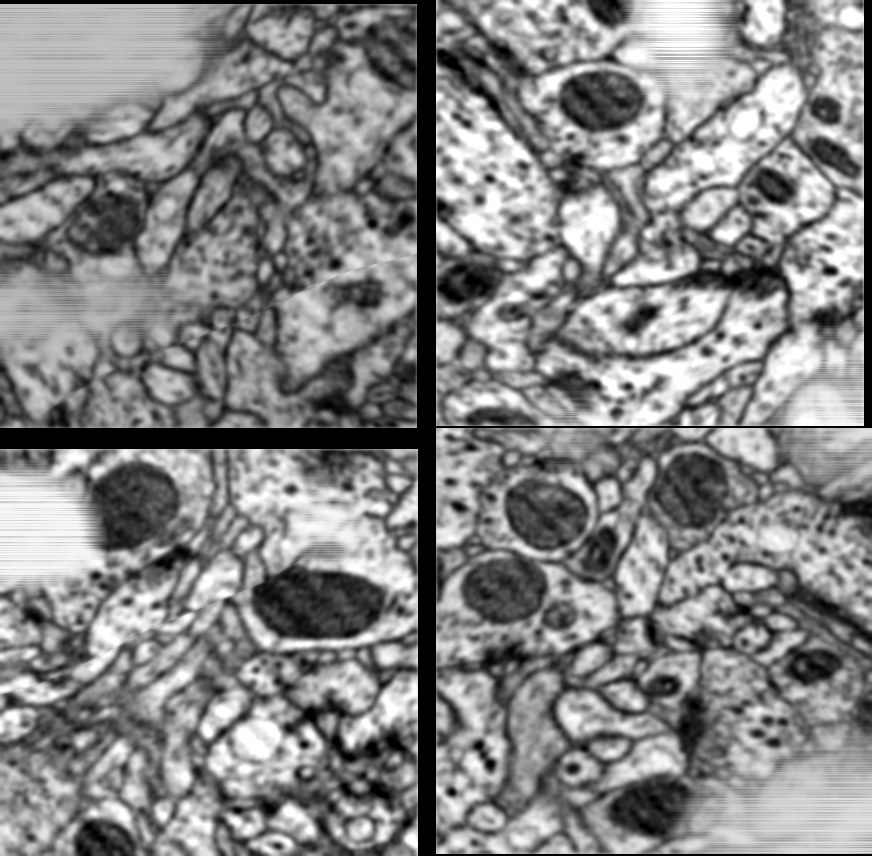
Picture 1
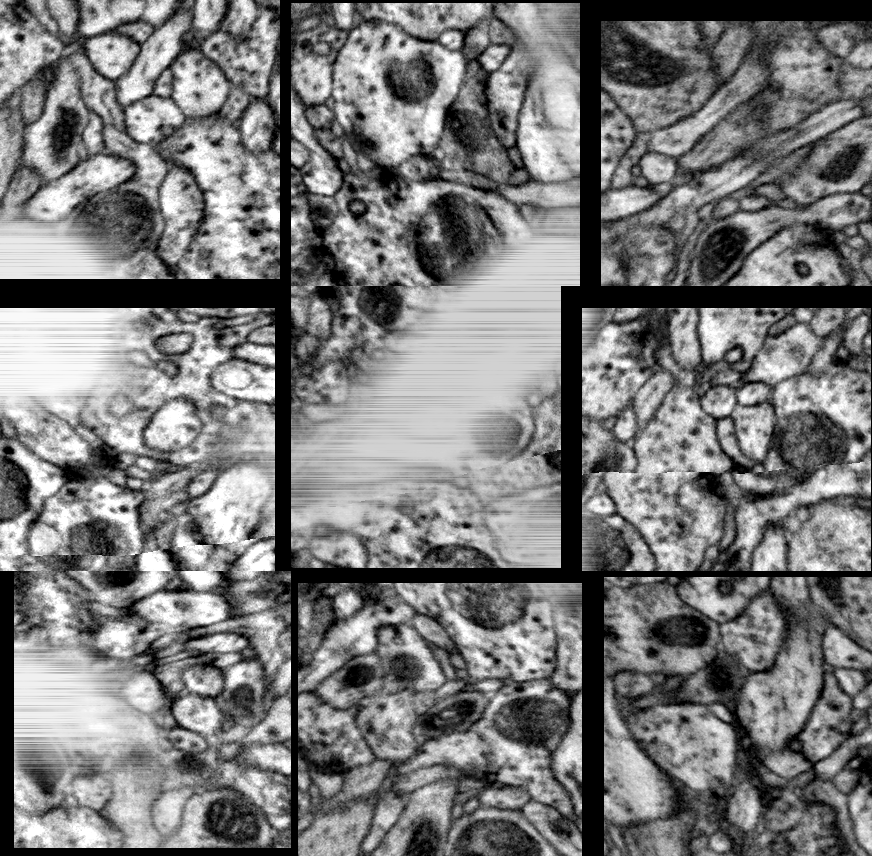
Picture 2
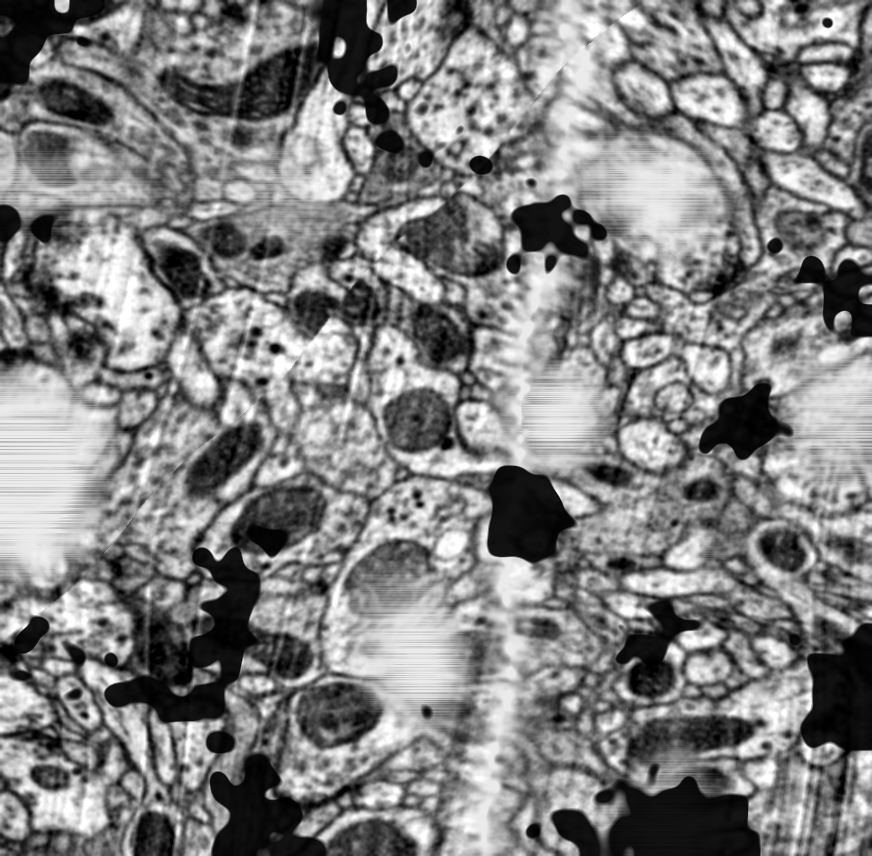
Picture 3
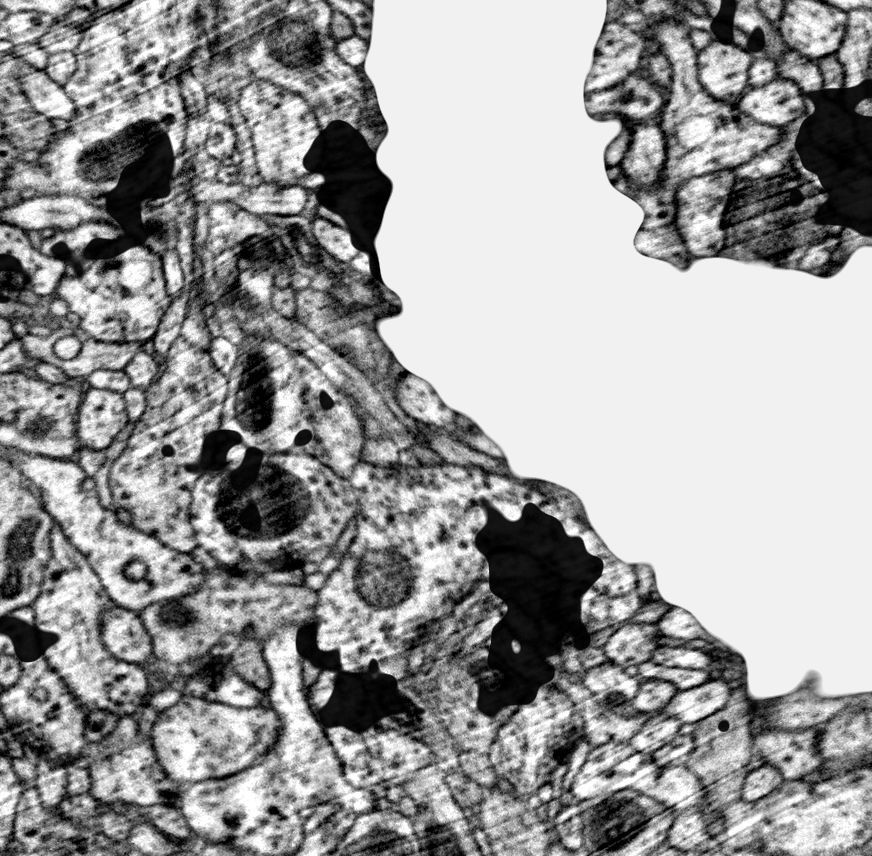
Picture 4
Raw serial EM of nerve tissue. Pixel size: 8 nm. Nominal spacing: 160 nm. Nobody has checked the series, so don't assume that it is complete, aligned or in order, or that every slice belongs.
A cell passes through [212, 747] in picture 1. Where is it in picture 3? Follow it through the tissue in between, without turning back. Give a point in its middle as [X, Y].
[89, 264]

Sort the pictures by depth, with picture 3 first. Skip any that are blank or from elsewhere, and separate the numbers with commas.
3, 2, 4, 1

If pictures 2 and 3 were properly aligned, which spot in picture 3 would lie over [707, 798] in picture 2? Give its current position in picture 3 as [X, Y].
[193, 779]

